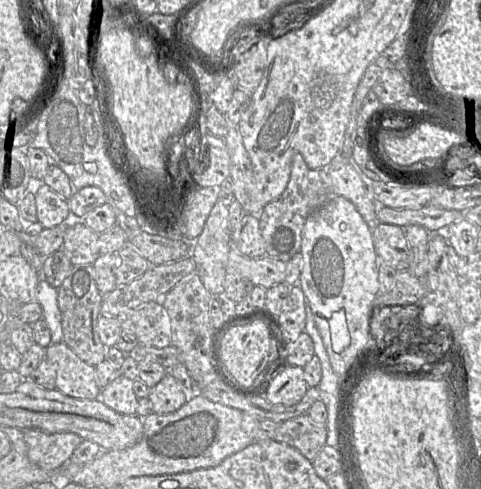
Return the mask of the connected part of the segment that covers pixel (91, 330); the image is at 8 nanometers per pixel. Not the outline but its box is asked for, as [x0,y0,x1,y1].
[57,264,107,366]

